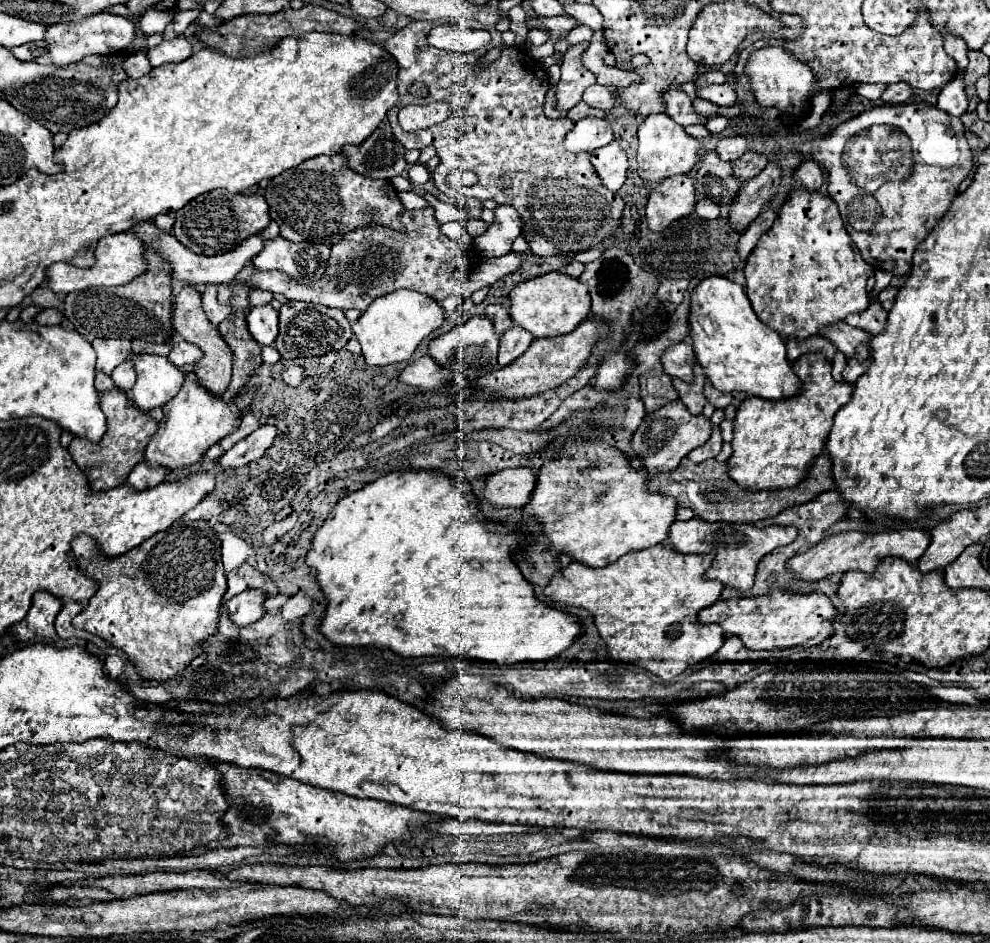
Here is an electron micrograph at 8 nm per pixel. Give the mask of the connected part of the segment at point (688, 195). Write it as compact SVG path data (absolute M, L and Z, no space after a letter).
M681 174L661 182L649 194L645 218L653 232L663 232L675 220L689 216L693 210L695 210L693 178L687 174Z

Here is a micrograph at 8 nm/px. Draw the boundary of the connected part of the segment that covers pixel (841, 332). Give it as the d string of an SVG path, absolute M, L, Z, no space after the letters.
M837 322L833 326L827 326L821 330L821 334L825 338L829 338L847 358L857 354L857 348L861 344L871 348L871 338L873 338L869 332L865 332L861 328L853 328L847 322Z

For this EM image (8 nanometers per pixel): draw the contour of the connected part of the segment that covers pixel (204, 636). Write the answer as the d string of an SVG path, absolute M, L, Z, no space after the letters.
M175 522L167 530L157 532L131 552L117 558L105 558L99 552L99 546L93 544L93 540L85 534L77 536L71 542L71 548L77 556L79 570L99 584L95 596L89 600L89 606L73 618L71 624L75 628L87 630L103 638L111 646L123 650L139 676L145 680L165 682L171 676L179 674L193 658L197 658L205 650L205 642L217 630L219 608L223 604L223 592L227 588L221 562L221 542L207 522Z

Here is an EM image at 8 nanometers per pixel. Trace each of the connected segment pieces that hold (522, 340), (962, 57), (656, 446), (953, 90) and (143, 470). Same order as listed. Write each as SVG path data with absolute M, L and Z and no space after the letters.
M517 326L509 328L499 336L499 366L507 366L515 358L519 358L529 344L533 342L533 336L527 330L519 330Z
M945 38L945 52L957 62L959 70L967 66L967 46L961 38Z
M675 400L655 412L649 412L643 418L643 422L639 424L639 428L631 438L631 448L635 452L635 458L641 462L643 470L649 476L657 476L663 472L673 472L679 466L681 458L685 458L693 448L703 446L709 436L711 436L709 418L705 418L703 414L701 416L689 414L685 404Z
M959 74L955 80L951 80L949 84L945 84L943 90L939 92L937 108L945 110L951 116L961 116L961 114L967 112L967 104L969 104L969 98L965 94L963 76Z
M139 462L131 470L131 474L127 476L125 484L129 484L131 488L135 488L135 490L141 492L141 490L147 490L147 488L153 488L153 486L161 484L167 474L169 474L167 470L161 470L161 468L155 470L155 468L149 468L145 462Z

